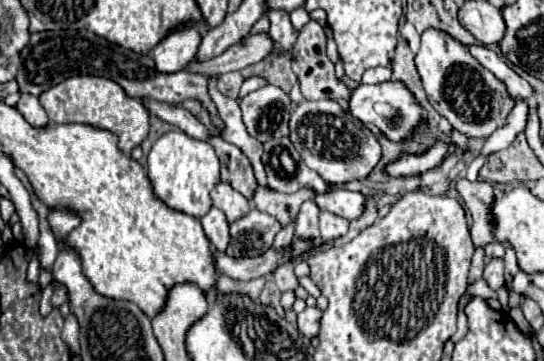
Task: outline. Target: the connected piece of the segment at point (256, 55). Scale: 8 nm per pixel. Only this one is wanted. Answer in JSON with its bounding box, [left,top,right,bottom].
[187,34,271,76]

